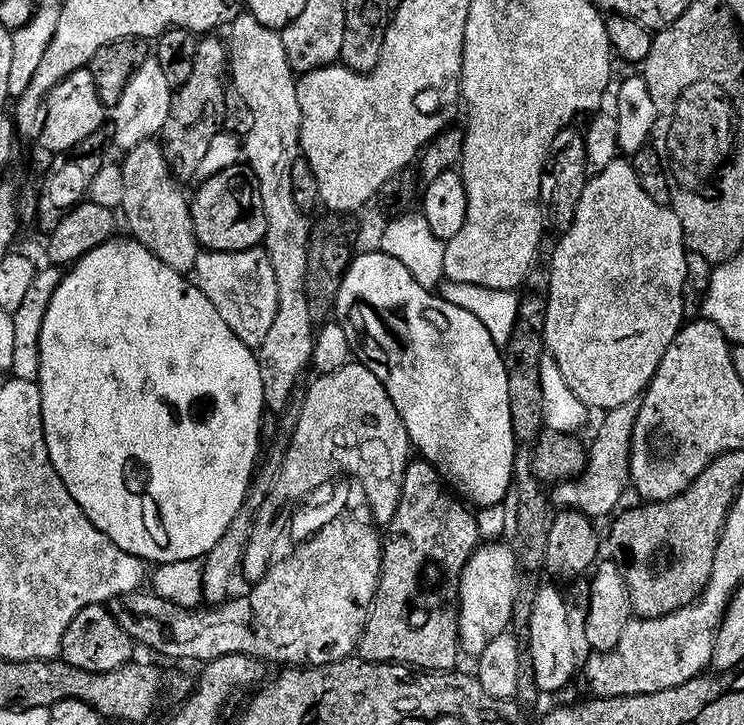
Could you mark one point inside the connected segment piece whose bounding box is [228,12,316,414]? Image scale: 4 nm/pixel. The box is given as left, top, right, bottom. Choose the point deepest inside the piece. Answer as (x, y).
(266, 83)

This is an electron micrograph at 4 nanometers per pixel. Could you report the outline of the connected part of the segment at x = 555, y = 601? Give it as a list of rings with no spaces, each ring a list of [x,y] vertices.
[[[544,588],[536,596],[536,601],[532,604],[532,613],[528,616],[528,640],[526,636],[526,652],[530,657],[530,671],[534,673],[537,678],[537,686],[539,686],[541,693],[548,694],[548,692],[560,692],[572,679],[575,678],[576,672],[578,676],[578,664],[576,668],[576,640],[572,637],[572,620],[568,617],[568,604],[564,601],[564,596],[556,588]]]

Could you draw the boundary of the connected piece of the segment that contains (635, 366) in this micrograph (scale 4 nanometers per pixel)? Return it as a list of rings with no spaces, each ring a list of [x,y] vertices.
[[[618,158],[610,166],[599,169],[589,179],[588,185],[584,187],[582,198],[578,202],[578,208],[574,214],[574,220],[567,232],[559,237],[560,245],[555,245],[550,265],[551,276],[549,288],[546,293],[548,299],[548,313],[546,314],[544,343],[547,355],[562,370],[562,378],[566,378],[566,386],[574,390],[574,394],[589,410],[609,410],[614,407],[623,406],[632,398],[644,395],[648,391],[648,383],[654,378],[662,358],[666,358],[666,350],[674,342],[681,328],[686,323],[684,315],[684,283],[686,282],[686,258],[689,251],[684,246],[684,235],[682,234],[682,222],[678,222],[678,214],[672,211],[666,204],[654,202],[646,190],[638,182],[638,174],[633,170],[627,159]]]

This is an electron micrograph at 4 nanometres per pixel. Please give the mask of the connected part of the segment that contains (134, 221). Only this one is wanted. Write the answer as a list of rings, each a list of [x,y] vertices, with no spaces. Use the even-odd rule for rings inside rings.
[[[155,139],[146,140],[126,152],[120,164],[122,178],[126,178],[126,198],[122,205],[122,216],[128,219],[131,239],[136,240],[158,262],[166,262],[170,270],[185,274],[195,273],[201,246],[196,241],[196,227],[192,221],[192,206],[189,197],[174,179],[164,157],[164,149]]]

